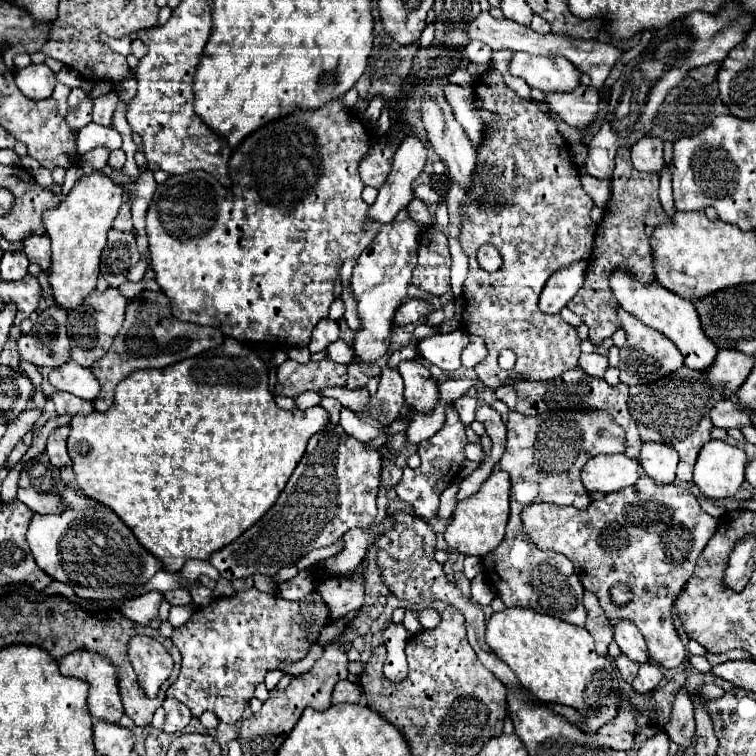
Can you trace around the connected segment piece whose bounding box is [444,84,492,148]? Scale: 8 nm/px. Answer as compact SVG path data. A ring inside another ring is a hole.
M448 84L444 88L444 92L446 92L446 98L448 98L450 106L454 108L456 120L464 126L468 138L472 138L472 144L478 148L480 142L482 142L484 124L492 120L492 114L488 114L484 110L478 110L474 106L474 90L472 88Z

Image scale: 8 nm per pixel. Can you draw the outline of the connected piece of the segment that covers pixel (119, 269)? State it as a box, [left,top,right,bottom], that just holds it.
[100,230,138,288]

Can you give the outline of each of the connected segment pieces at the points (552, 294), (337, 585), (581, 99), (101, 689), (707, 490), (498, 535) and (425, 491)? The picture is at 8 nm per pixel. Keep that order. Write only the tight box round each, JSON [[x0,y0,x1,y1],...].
[[540,260,586,314],[316,570,364,618],[546,86,598,128],[60,652,124,724],[694,440,746,500],[444,470,510,558],[396,404,466,520]]

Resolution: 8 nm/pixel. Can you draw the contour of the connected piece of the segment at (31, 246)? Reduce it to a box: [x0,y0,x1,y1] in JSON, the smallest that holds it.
[24,234,50,270]

